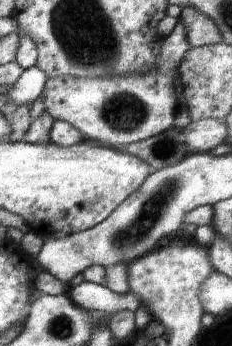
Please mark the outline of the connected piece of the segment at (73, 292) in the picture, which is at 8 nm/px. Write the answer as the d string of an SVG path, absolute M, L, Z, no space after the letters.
M84 281L72 287L67 293L68 297L83 309L93 309L93 311L136 311L142 306L143 301L135 295L133 291L119 295L113 293L107 286L97 285Z

